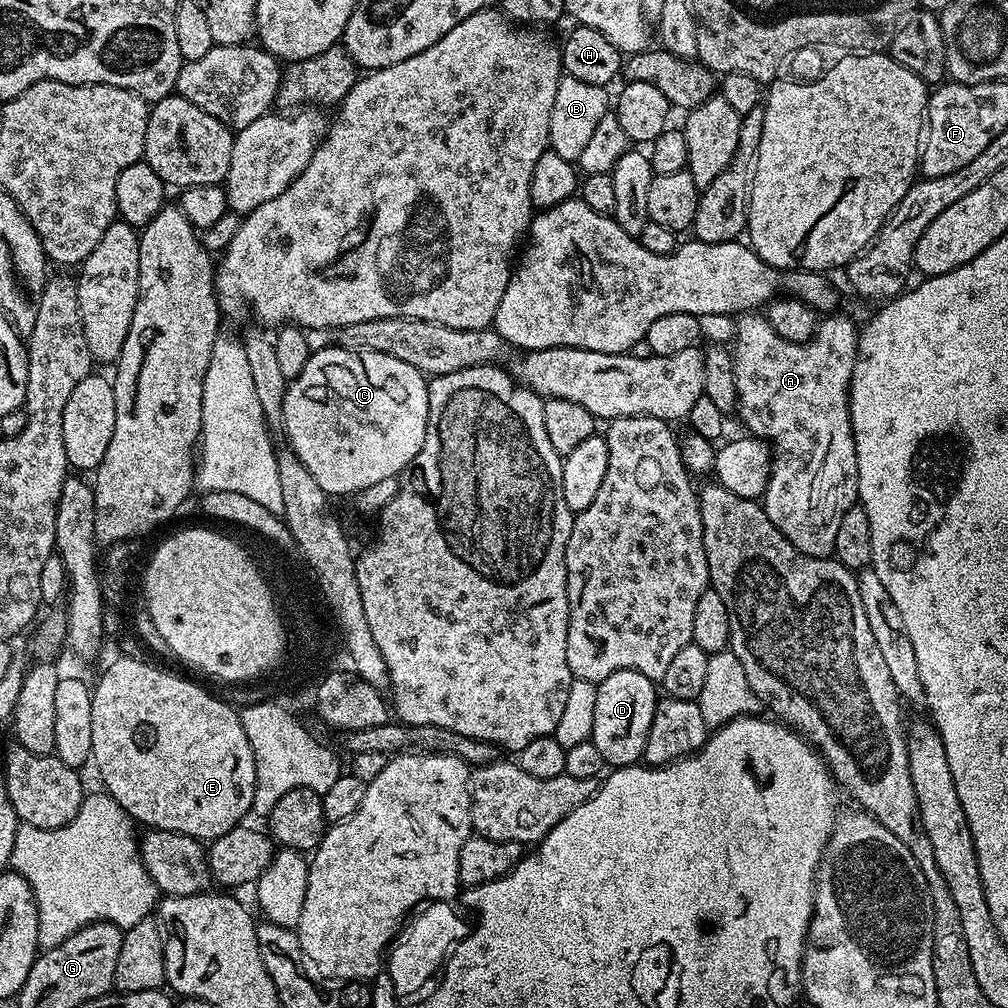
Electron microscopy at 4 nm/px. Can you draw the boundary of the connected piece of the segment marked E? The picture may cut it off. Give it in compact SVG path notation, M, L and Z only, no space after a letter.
M119 658L104 673L100 676L100 681L94 684L92 688L92 709L90 710L90 734L92 735L92 759L91 763L96 764L96 768L100 771L100 780L102 783L103 791L107 792L108 795L113 796L117 802L120 803L126 811L128 811L129 816L132 817L133 821L137 825L145 824L143 827L145 829L151 830L153 828L161 828L162 830L170 830L171 832L177 832L178 834L186 834L187 836L192 836L195 840L201 842L211 842L217 840L222 834L226 834L231 828L237 827L241 823L240 820L244 815L249 815L252 812L252 803L254 802L254 786L256 785L256 767L254 766L254 750L250 750L250 738L246 738L246 730L242 730L242 722L240 721L239 711L234 707L231 708L224 700L219 700L216 696L211 696L204 688L199 688L192 680L183 680L180 676L175 676L172 672L163 672L160 668L155 668L152 664L147 664L144 658Z

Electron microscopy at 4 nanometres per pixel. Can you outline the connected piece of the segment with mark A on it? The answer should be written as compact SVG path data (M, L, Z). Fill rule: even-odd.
M746 312L735 317L736 345L730 348L738 386L738 417L751 435L767 442L773 451L772 473L762 497L766 514L802 554L826 557L834 553L834 538L842 514L857 503L860 494L858 454L848 405L848 387L854 374L860 334L858 324L850 317L832 315L836 314L825 315L828 317L819 321L813 339L799 344L774 334L767 315Z

